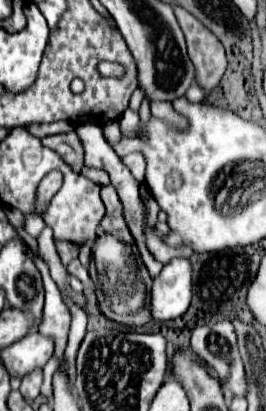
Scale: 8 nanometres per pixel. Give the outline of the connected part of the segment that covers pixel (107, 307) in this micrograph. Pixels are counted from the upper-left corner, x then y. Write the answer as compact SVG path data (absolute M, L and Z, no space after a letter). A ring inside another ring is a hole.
M104 186L102 200L106 204L106 216L98 228L96 242L92 246L94 260L91 260L89 265L89 275L96 283L98 306L100 306L100 312L108 320L124 324L124 326L140 328L152 320L150 300L148 300L150 298L148 290L150 290L152 278L150 278L150 274L138 254L136 242L130 234L130 228L126 226L126 220L122 214L122 202L118 202L116 190L112 186Z

